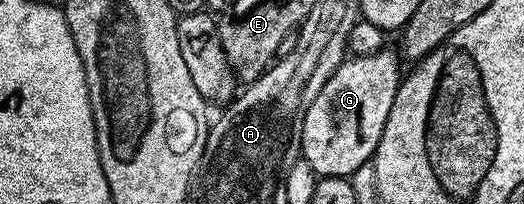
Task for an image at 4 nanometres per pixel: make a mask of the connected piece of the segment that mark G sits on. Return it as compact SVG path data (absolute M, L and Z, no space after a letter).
M385 49L376 51L373 55L345 58L340 68L326 81L326 85L322 85L318 97L310 101L310 109L306 109L306 117L302 121L300 154L315 169L317 176L350 177L376 154L376 146L386 129L394 97L402 82L402 70L400 71L402 59L397 52L396 55L391 49Z

